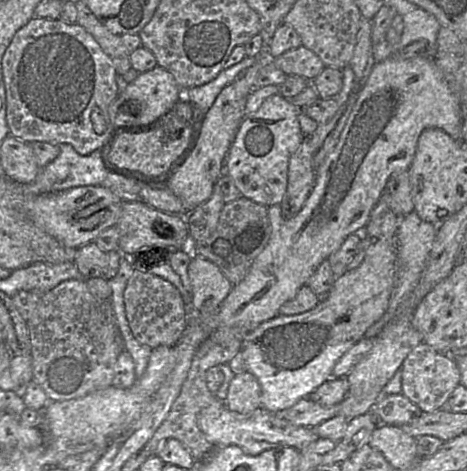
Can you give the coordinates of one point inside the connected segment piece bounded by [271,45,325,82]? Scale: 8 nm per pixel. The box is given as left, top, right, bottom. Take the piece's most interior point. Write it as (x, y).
(301, 61)

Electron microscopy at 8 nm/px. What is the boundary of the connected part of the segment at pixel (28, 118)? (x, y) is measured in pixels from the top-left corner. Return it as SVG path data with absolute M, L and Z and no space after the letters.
M34 16L14 34L1 65L10 135L27 143L68 143L81 155L104 148L114 127L108 109L119 95L116 70L82 26Z

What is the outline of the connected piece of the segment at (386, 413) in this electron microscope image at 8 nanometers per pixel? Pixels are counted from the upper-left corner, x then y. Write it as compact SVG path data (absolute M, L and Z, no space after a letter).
M402 393L383 395L370 411L373 411L379 423L393 426L411 423L422 414L422 411Z

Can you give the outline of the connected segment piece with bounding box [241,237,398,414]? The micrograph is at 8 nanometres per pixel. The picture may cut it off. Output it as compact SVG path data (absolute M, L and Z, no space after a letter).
M396 237L373 239L362 263L336 277L326 299L319 301L311 310L296 315L277 315L259 324L247 333L241 344L246 371L254 375L261 386L262 408L279 414L291 408L299 400L308 398L321 384L331 379L337 361L354 344L360 341L366 330L378 321L389 306L396 281L398 248Z

